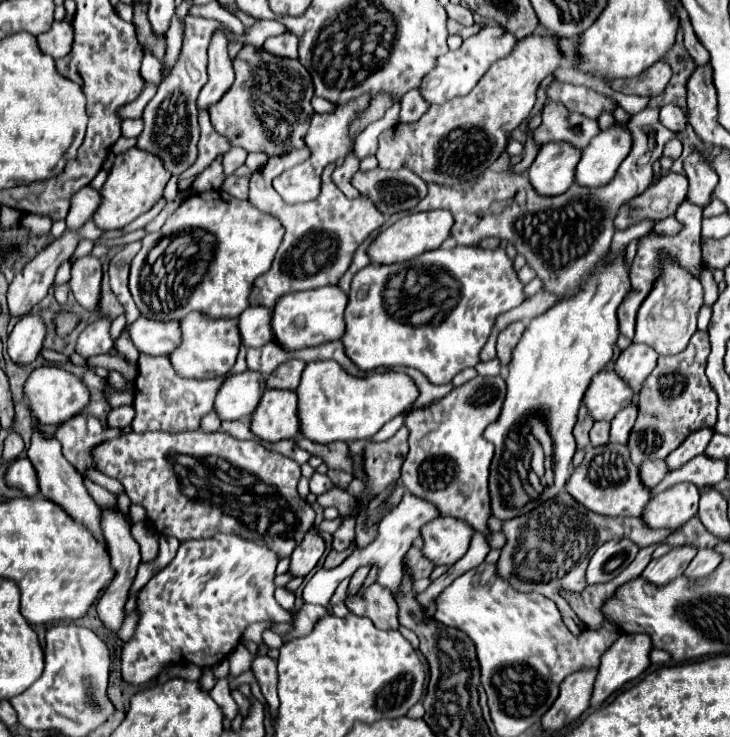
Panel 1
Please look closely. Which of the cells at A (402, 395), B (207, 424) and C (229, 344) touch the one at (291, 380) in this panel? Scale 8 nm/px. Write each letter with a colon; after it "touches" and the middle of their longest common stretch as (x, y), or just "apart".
A: touches (300, 377)
B: apart
C: apart

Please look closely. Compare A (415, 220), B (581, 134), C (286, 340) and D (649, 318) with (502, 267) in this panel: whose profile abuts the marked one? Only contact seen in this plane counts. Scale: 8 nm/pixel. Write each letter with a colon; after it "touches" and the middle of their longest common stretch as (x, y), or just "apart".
A: touches (404, 261)
B: apart
C: touches (343, 316)
D: apart

